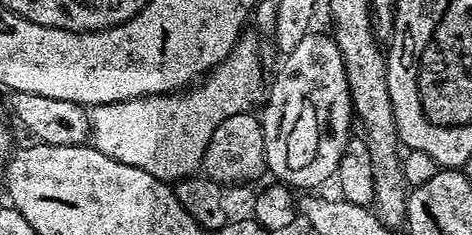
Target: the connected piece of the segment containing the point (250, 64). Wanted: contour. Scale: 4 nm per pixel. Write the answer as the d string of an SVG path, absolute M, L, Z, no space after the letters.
M242 32L233 50L210 69L204 79L198 80L192 87L186 87L176 93L156 93L150 97L136 97L126 101L116 101L106 105L94 105L89 109L89 141L93 148L103 151L119 163L139 167L147 175L166 183L176 183L184 177L194 176L202 168L204 152L211 140L212 132L219 123L231 115L248 113L262 104L267 89L267 77L261 74L261 45L249 34Z

